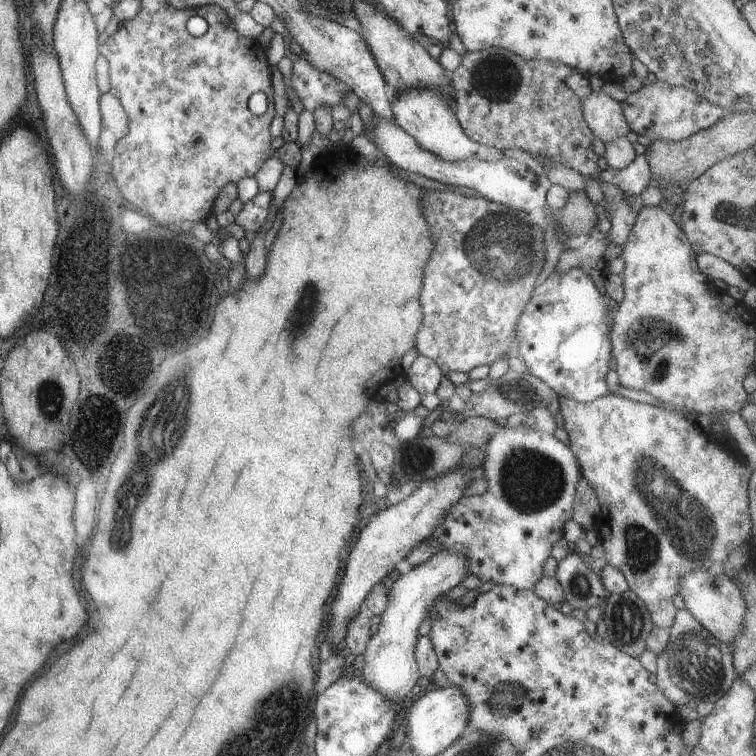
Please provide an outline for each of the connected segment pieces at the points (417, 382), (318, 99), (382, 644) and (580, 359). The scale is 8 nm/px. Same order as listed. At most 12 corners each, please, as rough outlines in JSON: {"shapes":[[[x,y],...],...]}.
{"shapes":[[[419,354],[405,376],[420,395],[436,392],[442,374]],[[292,56],[292,89],[304,110],[333,108],[350,88]],[[442,550],[388,591],[361,672],[404,701],[421,676],[418,628],[436,598],[466,578],[468,560]],[[554,271],[517,319],[515,355],[559,397],[610,390],[608,306]]]}

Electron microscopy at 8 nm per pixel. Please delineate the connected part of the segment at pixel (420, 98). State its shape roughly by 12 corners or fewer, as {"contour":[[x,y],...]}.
{"contour":[[429,88],[391,95],[395,124],[448,162],[496,162],[474,143],[454,99]]}

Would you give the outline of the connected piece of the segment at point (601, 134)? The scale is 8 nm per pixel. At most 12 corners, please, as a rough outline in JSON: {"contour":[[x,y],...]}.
{"contour":[[604,90],[580,98],[587,126],[602,143],[632,131]]}

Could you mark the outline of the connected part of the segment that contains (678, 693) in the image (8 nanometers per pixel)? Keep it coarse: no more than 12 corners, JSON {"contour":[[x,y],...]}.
{"contour":[[677,610],[657,656],[674,707],[716,703],[738,677],[732,647]]}

